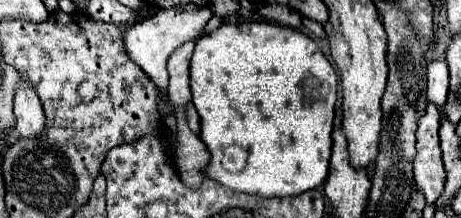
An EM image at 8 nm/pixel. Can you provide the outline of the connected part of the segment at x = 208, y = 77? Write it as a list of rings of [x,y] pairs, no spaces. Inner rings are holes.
[[[246,22],[222,24],[198,38],[190,60],[190,90],[200,116],[200,140],[210,150],[206,178],[264,198],[298,196],[318,188],[328,176],[336,84],[332,64],[318,44],[300,30],[272,22]]]

